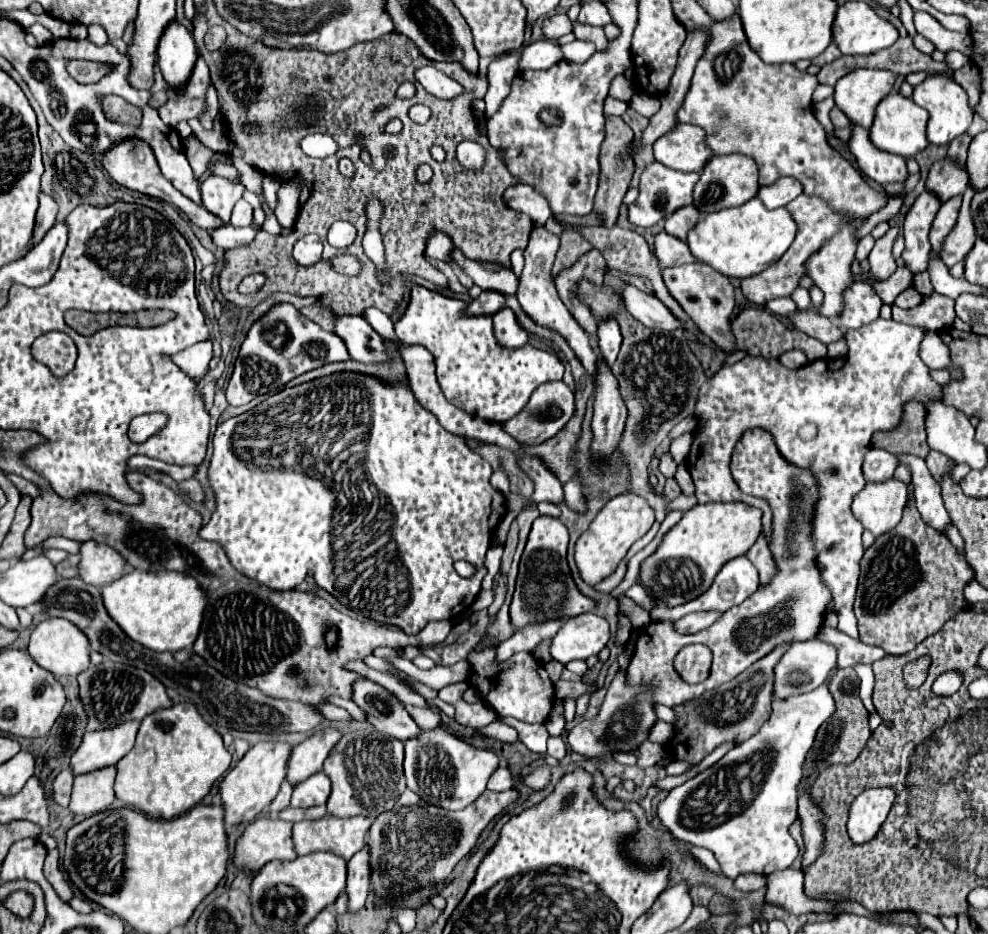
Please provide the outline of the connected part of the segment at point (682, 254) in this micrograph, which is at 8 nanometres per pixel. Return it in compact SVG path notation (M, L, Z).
M660 232L656 234L654 238L654 254L660 262L662 268L666 266L678 266L678 264L688 264L690 260L696 260L690 250L688 250L688 244L680 238L674 238L666 232Z

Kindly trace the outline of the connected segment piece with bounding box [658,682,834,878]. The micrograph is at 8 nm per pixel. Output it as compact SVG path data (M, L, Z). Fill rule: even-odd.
M824 682L808 694L774 702L772 714L768 722L758 730L758 734L744 740L740 746L734 746L724 758L720 758L708 770L700 772L696 778L670 790L666 800L658 806L658 818L662 826L668 828L680 840L712 850L722 872L728 878L736 878L746 872L758 872L768 876L776 870L790 868L798 856L798 844L788 834L788 828L798 816L796 786L802 778L802 760L806 758L806 752L812 748L816 730L824 720L832 716L832 712L834 698L830 694L828 682Z

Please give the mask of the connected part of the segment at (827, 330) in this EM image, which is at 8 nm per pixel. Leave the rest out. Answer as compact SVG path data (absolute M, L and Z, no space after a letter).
M808 308L808 310L796 310L794 316L792 316L792 322L802 330L806 332L808 336L820 340L822 344L832 344L832 342L838 342L844 338L844 332L842 328L838 328L832 320L824 318L824 316L818 316L816 310Z

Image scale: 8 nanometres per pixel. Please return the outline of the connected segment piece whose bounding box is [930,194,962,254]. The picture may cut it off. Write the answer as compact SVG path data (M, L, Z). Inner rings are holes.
M962 194L952 196L950 200L946 200L940 206L940 210L938 210L938 214L936 214L934 222L932 222L932 228L930 228L930 244L932 244L932 248L934 248L936 254L940 252L940 244L944 240L944 236L952 230L952 224L956 222L960 202L962 202Z

